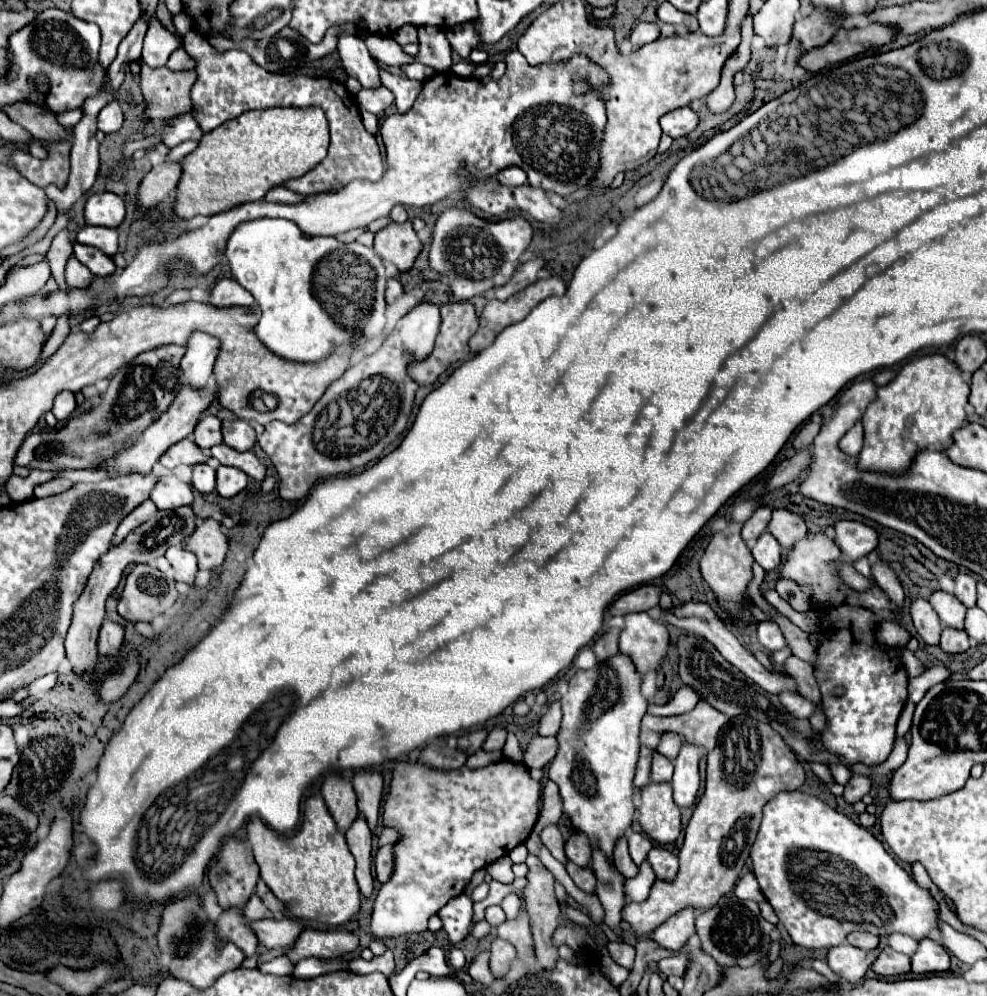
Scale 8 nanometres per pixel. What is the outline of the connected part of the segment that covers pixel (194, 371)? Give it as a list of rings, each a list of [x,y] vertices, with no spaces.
[[[193,332],[185,344],[185,356],[181,360],[181,370],[193,388],[205,388],[209,376],[213,374],[213,364],[219,354],[219,340],[205,332]]]

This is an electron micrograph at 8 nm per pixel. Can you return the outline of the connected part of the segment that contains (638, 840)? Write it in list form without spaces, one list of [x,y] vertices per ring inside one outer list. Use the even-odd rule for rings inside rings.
[[[639,832],[629,834],[629,854],[637,866],[647,858],[651,848],[653,848],[653,842],[647,836],[643,836]]]

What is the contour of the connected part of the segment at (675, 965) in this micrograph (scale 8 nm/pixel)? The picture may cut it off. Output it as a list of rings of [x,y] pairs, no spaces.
[[[685,952],[673,954],[673,956],[657,962],[657,968],[663,976],[685,976],[685,972],[689,968],[689,956]]]

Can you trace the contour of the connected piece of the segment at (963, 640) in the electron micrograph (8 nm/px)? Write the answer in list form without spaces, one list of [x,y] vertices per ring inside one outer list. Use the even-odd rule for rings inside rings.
[[[943,628],[941,634],[941,650],[947,654],[957,654],[957,652],[965,652],[969,648],[969,638],[965,634],[965,630],[955,630],[955,628]]]

